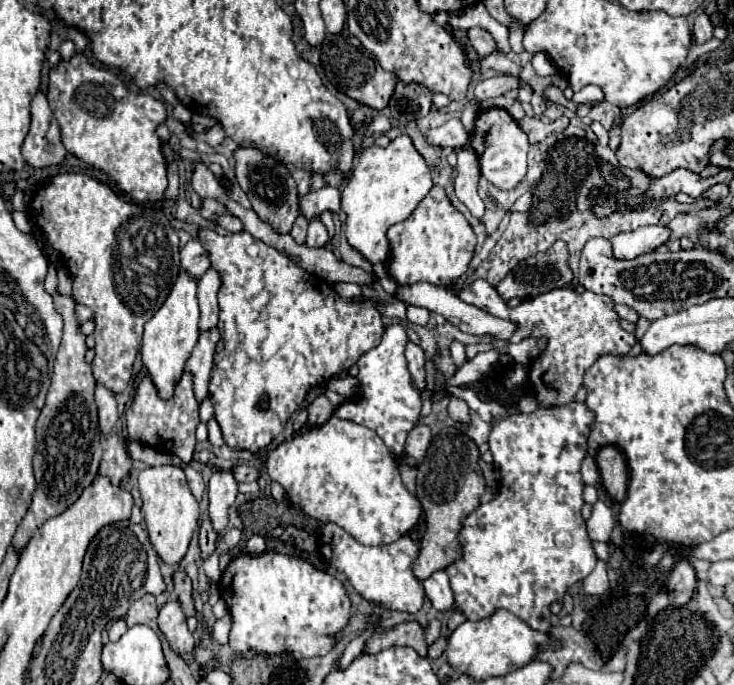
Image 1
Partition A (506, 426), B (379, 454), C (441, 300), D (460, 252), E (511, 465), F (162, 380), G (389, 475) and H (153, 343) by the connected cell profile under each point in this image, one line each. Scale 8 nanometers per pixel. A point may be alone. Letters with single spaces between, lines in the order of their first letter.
A E
B G
C
D
F H

